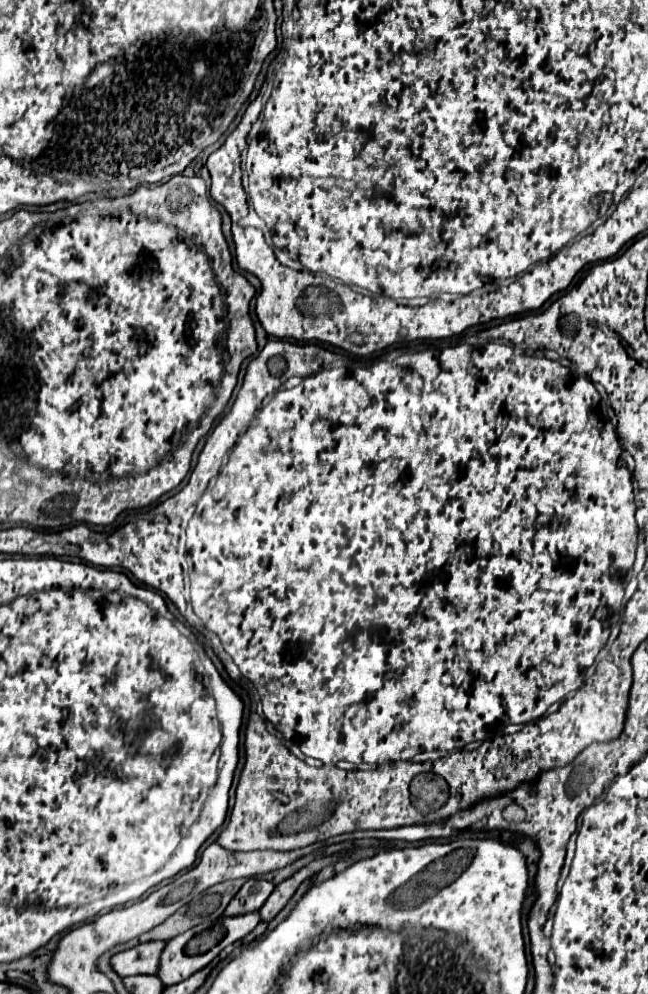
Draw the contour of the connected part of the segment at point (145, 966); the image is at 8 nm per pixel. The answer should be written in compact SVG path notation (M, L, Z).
M149 941L149 943L139 943L133 949L115 953L111 957L111 969L119 977L127 975L155 975L157 973L157 961L159 953L165 947L163 941Z

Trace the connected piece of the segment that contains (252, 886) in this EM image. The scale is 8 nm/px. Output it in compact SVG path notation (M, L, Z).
M259 877L247 879L239 889L239 893L227 905L225 915L243 915L243 913L257 911L267 901L271 891L273 891L273 883Z

